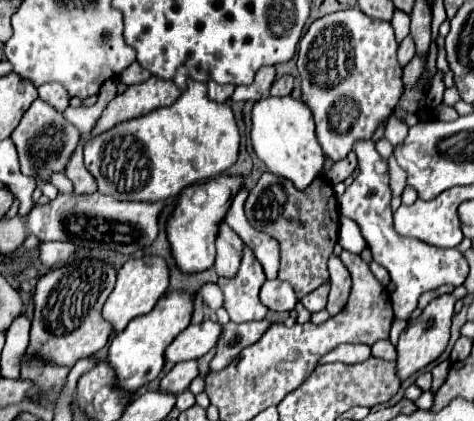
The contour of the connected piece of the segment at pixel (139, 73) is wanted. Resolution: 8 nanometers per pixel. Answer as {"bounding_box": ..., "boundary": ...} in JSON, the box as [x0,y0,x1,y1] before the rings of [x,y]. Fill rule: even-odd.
{"bounding_box":[118,62,152,86],"boundary":[[[134,62],[134,64],[130,64],[130,68],[126,68],[126,72],[122,72],[122,76],[120,76],[118,80],[130,86],[130,84],[146,82],[150,76],[152,76],[152,74],[150,74],[146,68],[142,68],[138,62]]]}

